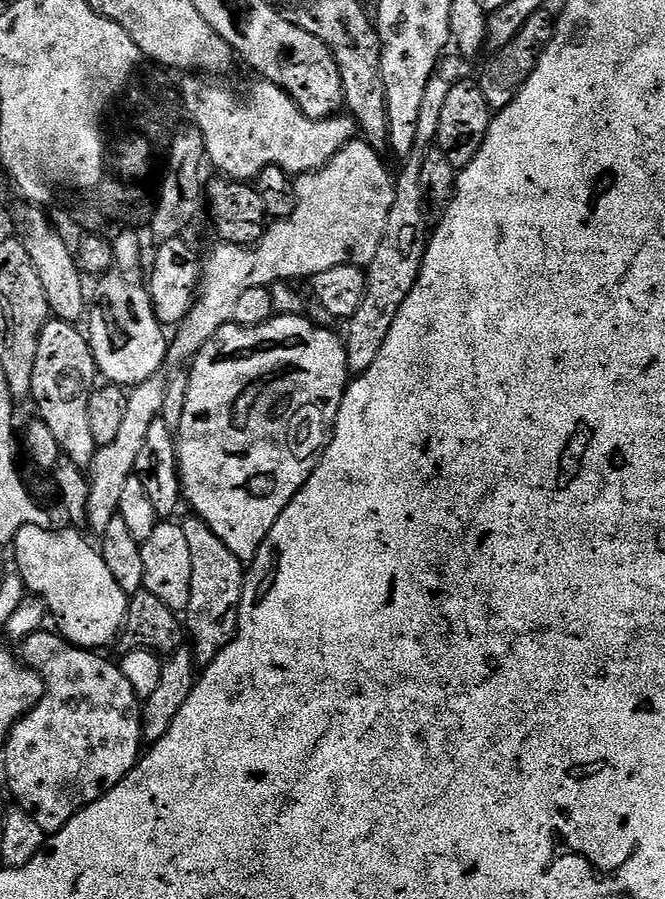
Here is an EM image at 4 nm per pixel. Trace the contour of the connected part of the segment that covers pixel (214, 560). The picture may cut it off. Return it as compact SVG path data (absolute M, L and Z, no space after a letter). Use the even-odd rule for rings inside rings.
M188 514L182 520L182 527L186 542L190 542L192 567L186 632L190 637L197 665L207 666L213 664L220 651L236 637L236 627L240 625L240 603L244 593L246 564L232 553L230 546L226 546L222 538L218 538L218 534L214 534L214 530L210 530L210 526L206 526L200 516Z

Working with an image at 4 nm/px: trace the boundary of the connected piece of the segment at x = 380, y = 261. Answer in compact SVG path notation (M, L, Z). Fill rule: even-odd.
M437 74L426 82L426 91L422 97L422 106L418 110L418 129L415 135L415 146L403 161L403 168L395 177L395 198L387 218L386 231L378 252L367 265L367 288L363 295L362 305L358 306L348 321L348 336L345 348L348 356L348 368L351 373L362 373L373 364L394 324L394 318L401 310L402 302L409 297L410 291L417 284L424 255L428 249L430 221L424 210L422 198L422 166L429 152L437 143L438 126L442 122L442 105L450 95L453 81L443 74Z

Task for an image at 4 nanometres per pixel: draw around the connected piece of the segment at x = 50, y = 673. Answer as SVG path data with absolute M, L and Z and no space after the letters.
M41 630L19 641L18 652L27 667L44 677L44 693L37 704L20 719L7 740L3 741L4 772L15 803L46 834L60 832L74 814L90 806L109 792L135 766L142 755L144 717L142 700L123 673L121 665L103 660L103 655L87 648L77 648L64 639L59 631Z

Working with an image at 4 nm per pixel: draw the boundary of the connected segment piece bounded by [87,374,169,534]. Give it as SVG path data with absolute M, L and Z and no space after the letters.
M157 374L151 376L146 382L135 385L128 392L126 418L122 418L122 426L118 430L118 435L114 437L114 442L97 447L96 456L90 465L87 523L87 527L93 528L96 534L103 534L106 526L110 526L110 522L114 522L114 518L119 513L122 489L126 487L126 482L130 482L130 478L135 473L138 454L142 454L142 446L146 446L146 433L149 432L154 421L161 419L166 402L168 381L167 375Z

